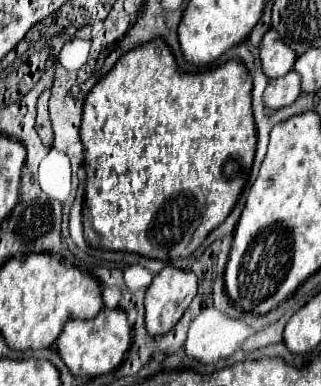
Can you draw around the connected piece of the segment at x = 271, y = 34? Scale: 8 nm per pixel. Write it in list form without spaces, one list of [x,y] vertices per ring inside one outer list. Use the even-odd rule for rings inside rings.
[[[269,29],[265,33],[265,37],[259,45],[259,51],[261,51],[263,73],[271,79],[283,77],[285,73],[289,73],[297,59],[297,53],[281,41],[281,37],[275,29]]]

